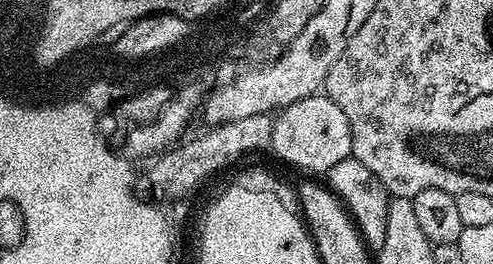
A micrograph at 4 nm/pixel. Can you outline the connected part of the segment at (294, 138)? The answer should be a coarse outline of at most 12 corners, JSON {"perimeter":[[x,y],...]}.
{"perimeter":[[319,92],[277,111],[270,150],[322,176],[351,157],[348,116]]}

